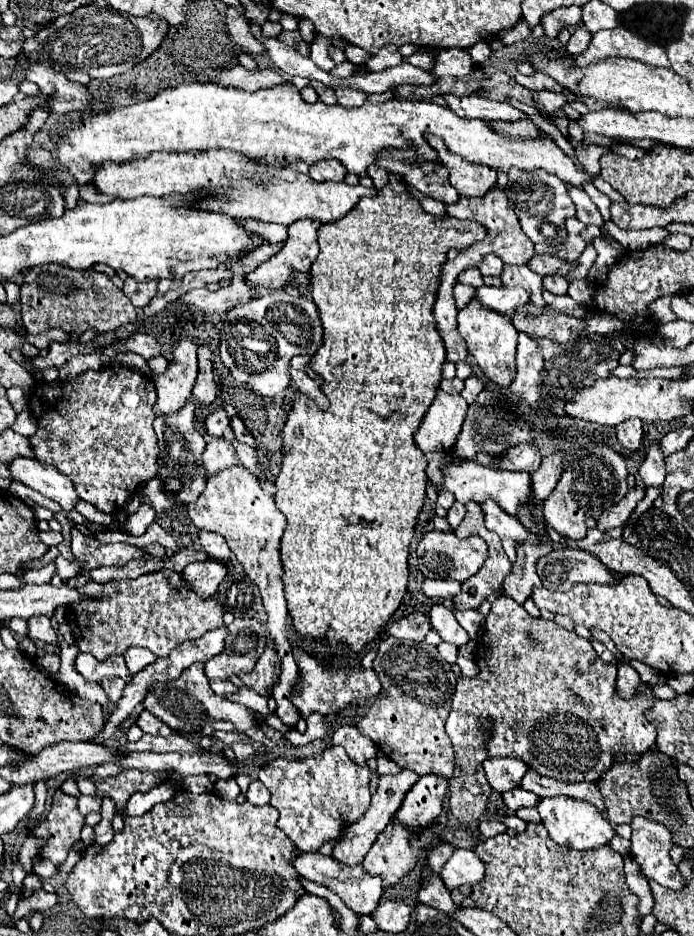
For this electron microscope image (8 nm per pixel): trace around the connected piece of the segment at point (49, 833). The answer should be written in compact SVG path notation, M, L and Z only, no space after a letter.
M56 791L46 819L36 823L28 835L44 839L46 845L40 849L40 857L60 865L64 863L72 845L80 839L82 825L84 817L78 813L76 797L68 797L62 791Z

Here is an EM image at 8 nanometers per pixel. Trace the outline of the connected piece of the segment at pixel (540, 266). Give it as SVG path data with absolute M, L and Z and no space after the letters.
M534 255L528 261L528 267L534 273L542 275L542 277L546 277L546 275L562 275L562 277L566 277L570 271L574 271L578 267L578 261L566 263L564 259L558 259L554 255Z

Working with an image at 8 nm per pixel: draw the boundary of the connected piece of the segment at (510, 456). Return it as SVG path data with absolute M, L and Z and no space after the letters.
M518 443L514 447L510 447L510 451L506 451L506 455L502 455L502 459L486 459L484 455L474 457L472 461L484 463L486 467L494 467L494 469L508 469L508 471L526 471L532 473L540 467L540 451L532 445L532 443Z

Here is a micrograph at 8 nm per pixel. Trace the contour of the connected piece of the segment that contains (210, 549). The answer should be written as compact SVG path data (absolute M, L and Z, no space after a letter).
M200 531L200 537L198 537L200 545L202 545L202 551L216 559L216 561L230 561L232 559L232 549L228 547L228 543L224 541L222 535L218 533L208 533L208 531Z

